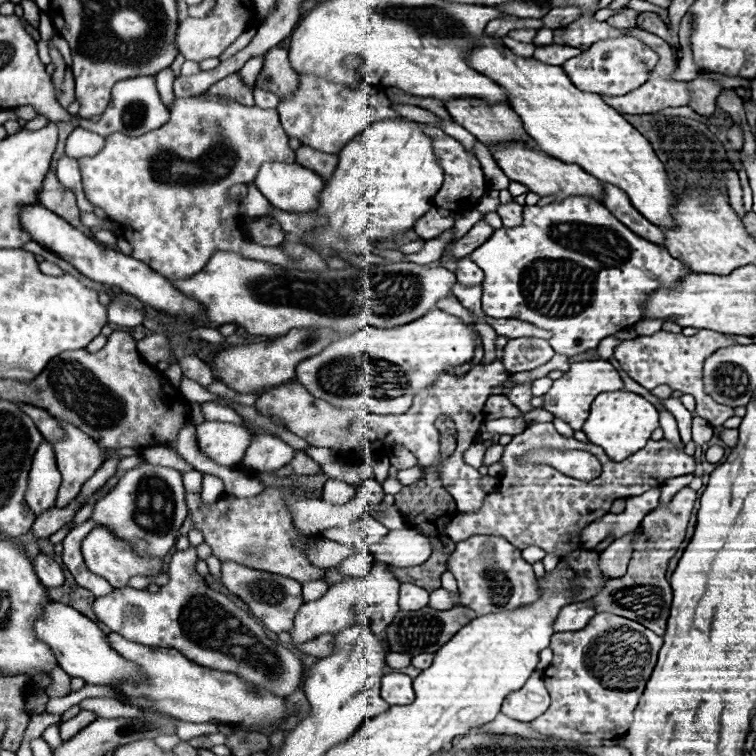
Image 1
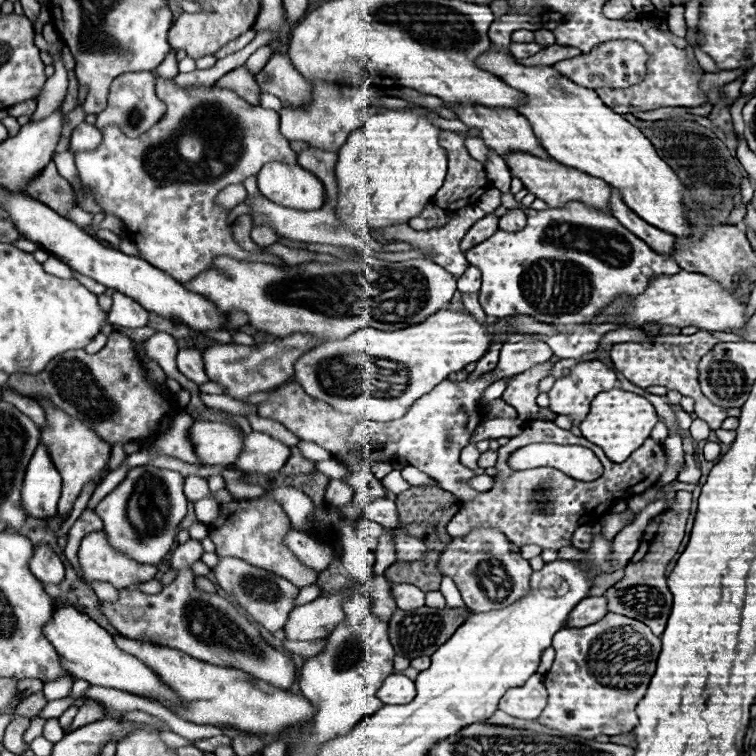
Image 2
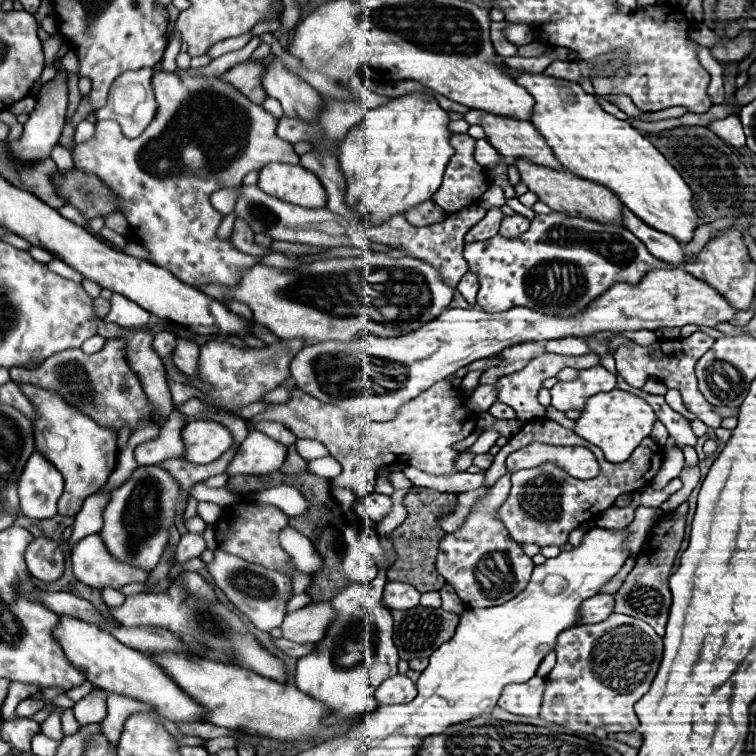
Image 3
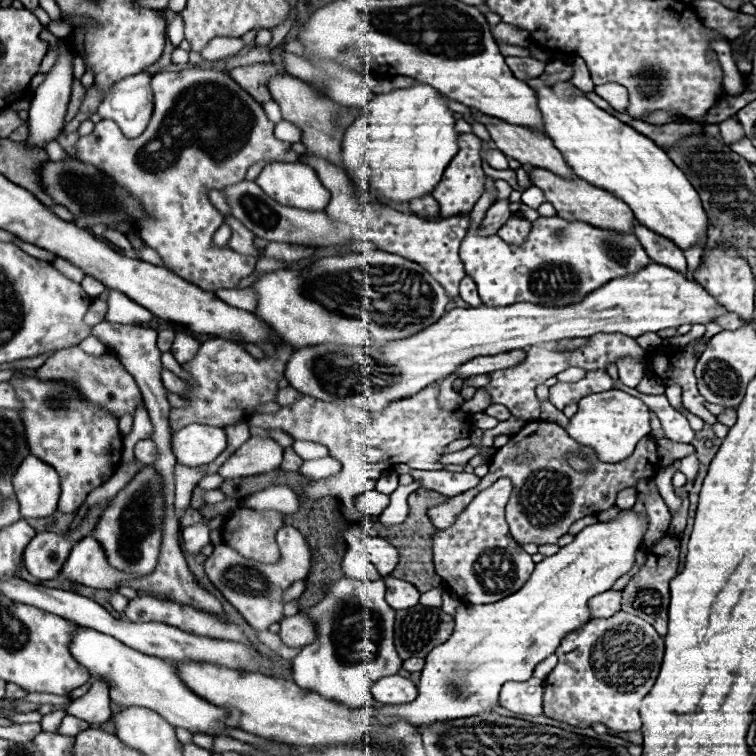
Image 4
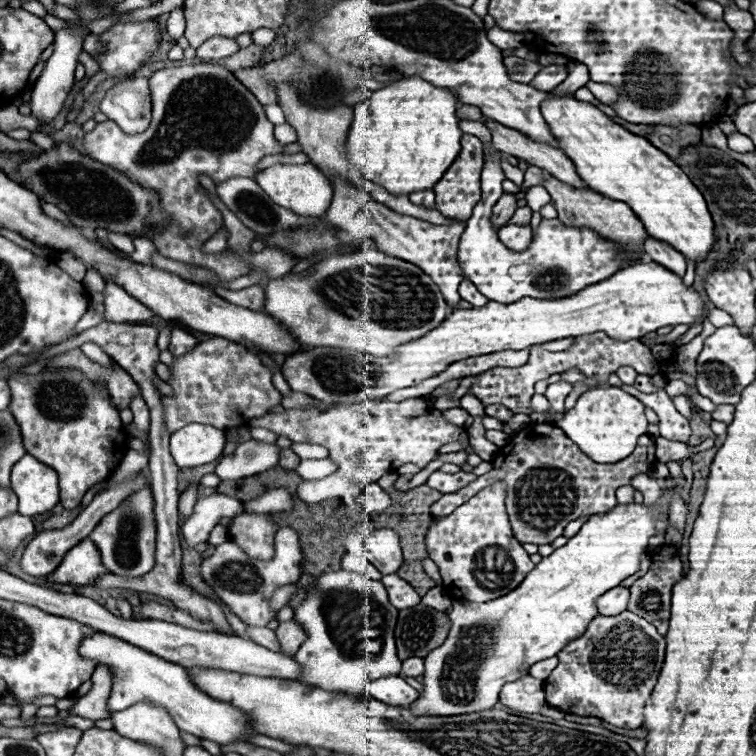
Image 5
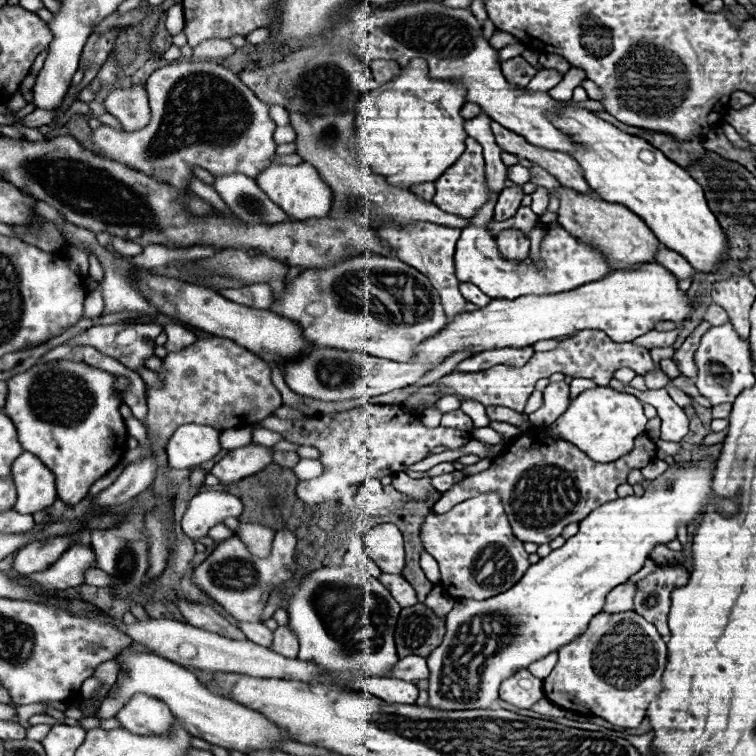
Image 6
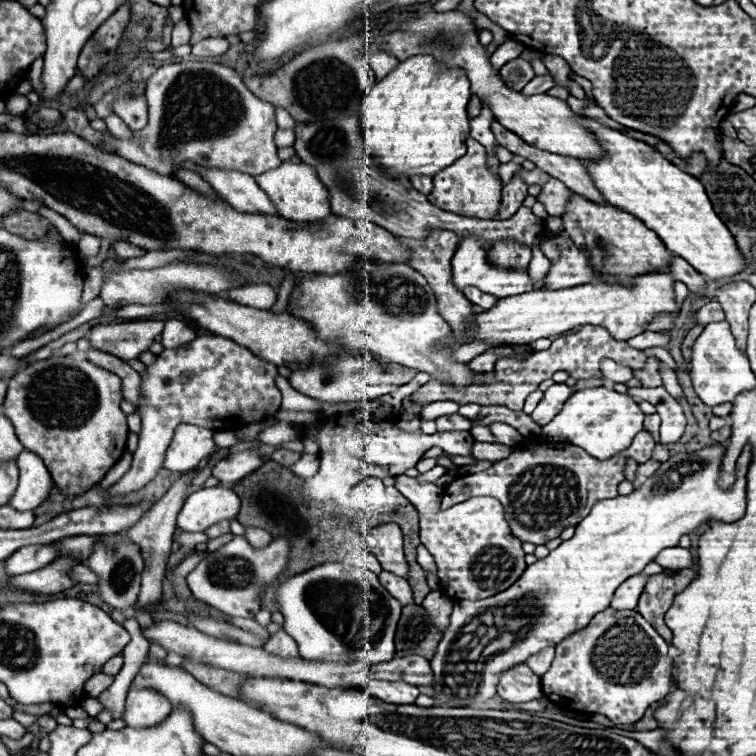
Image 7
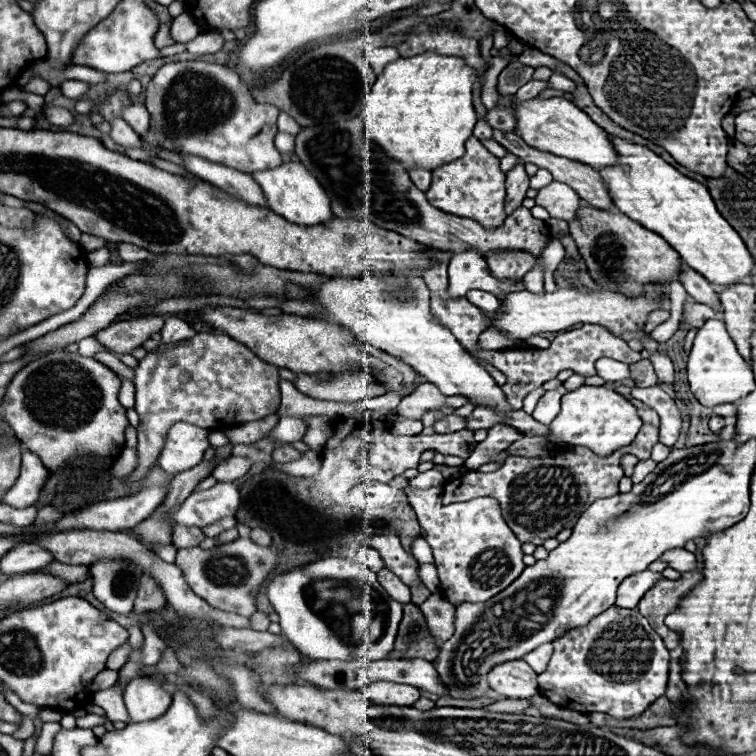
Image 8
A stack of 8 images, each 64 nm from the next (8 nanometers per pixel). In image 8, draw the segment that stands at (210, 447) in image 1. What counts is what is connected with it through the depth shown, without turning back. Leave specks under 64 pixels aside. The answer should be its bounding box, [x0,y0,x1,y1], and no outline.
[158,424,210,474]

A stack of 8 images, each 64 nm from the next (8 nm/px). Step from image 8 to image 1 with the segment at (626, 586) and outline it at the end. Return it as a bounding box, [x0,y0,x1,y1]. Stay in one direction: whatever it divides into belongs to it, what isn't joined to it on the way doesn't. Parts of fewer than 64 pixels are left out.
[554,602,596,632]

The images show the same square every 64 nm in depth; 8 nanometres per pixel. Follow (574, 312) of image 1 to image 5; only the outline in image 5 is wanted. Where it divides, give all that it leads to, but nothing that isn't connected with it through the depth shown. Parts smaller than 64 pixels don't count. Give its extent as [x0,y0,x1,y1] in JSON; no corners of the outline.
[458,120,644,302]

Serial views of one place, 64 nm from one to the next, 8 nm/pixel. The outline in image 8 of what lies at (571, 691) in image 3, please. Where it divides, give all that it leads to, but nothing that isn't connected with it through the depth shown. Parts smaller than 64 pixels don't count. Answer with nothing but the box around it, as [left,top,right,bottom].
[538,606,670,720]

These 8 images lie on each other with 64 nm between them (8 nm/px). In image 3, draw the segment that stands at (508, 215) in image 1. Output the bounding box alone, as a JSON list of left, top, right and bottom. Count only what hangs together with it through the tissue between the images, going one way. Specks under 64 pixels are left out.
[500,214,530,238]

